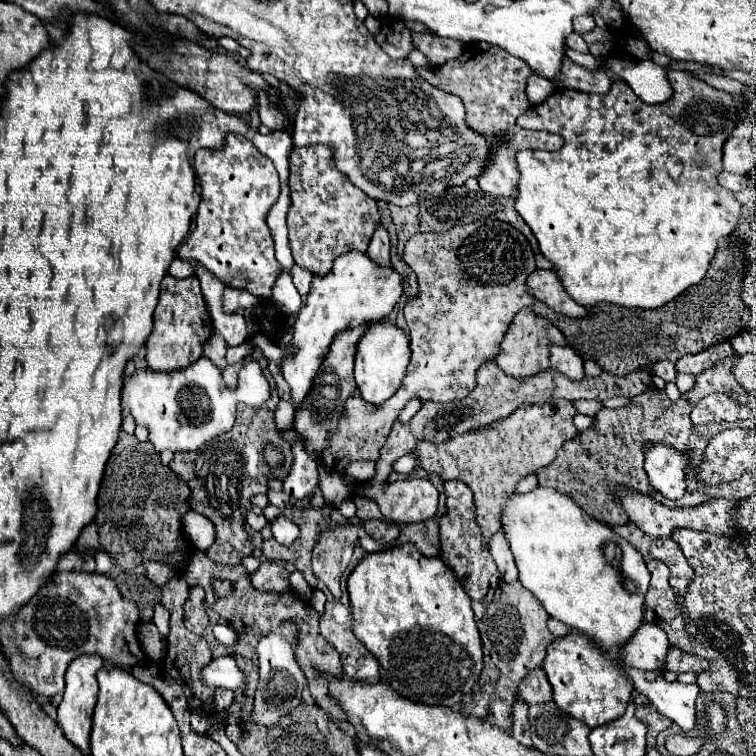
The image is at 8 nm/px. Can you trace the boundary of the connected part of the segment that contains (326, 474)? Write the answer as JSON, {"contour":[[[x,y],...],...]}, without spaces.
{"contour":[[[330,470],[320,472],[320,488],[322,488],[322,494],[324,494],[326,504],[328,506],[334,506],[334,508],[338,508],[348,498],[348,494],[350,494],[350,490],[342,482],[340,474],[330,472]]]}

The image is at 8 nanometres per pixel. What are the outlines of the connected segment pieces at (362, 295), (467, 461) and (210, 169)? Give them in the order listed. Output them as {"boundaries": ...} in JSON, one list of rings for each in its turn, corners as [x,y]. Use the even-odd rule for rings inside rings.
{"boundaries":[[[[352,250],[334,262],[332,272],[328,272],[326,276],[314,276],[306,304],[298,312],[298,318],[294,322],[292,346],[286,350],[276,346],[260,346],[268,360],[282,364],[284,380],[290,386],[290,402],[294,406],[300,406],[306,400],[316,370],[322,364],[322,358],[326,356],[326,350],[338,330],[374,322],[374,318],[376,322],[384,320],[398,304],[402,294],[404,294],[402,274],[390,266],[378,266],[366,252],[362,254]]],[[[552,398],[544,404],[520,406],[510,416],[492,422],[490,426],[460,434],[444,444],[420,442],[416,452],[422,460],[422,468],[426,472],[436,472],[442,480],[464,480],[474,492],[476,504],[476,520],[482,528],[486,540],[500,528],[502,508],[506,506],[506,498],[514,494],[516,484],[526,476],[534,474],[538,468],[548,466],[562,444],[578,434],[572,418],[576,408],[572,400]]],[[[230,132],[220,150],[200,148],[196,152],[194,170],[202,186],[196,230],[178,250],[178,258],[196,260],[230,288],[242,288],[256,296],[270,298],[270,286],[280,270],[266,224],[268,210],[276,204],[280,194],[274,164],[260,154],[248,138]]]]}

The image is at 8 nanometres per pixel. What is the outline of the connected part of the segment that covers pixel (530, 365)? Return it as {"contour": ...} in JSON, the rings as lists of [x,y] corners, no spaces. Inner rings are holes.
{"contour":[[[522,308],[510,322],[510,328],[508,328],[504,340],[500,342],[500,354],[496,356],[496,362],[510,376],[538,374],[550,366],[550,362],[548,362],[548,346],[550,344],[566,344],[564,334],[546,318],[534,314],[530,308]]]}

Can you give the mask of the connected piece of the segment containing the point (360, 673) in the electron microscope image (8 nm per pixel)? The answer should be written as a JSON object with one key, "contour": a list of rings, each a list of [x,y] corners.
{"contour":[[[320,620],[320,630],[326,640],[334,644],[340,652],[340,660],[344,666],[346,676],[378,682],[378,660],[374,654],[354,636],[352,624],[336,624],[334,620]]]}

